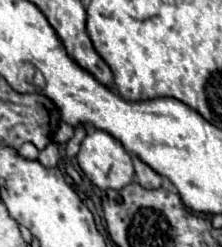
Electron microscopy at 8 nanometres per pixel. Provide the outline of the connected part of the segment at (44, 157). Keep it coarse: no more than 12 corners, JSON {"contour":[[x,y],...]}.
{"contour":[[52,142],[38,156],[44,168],[58,166],[60,148]]}

